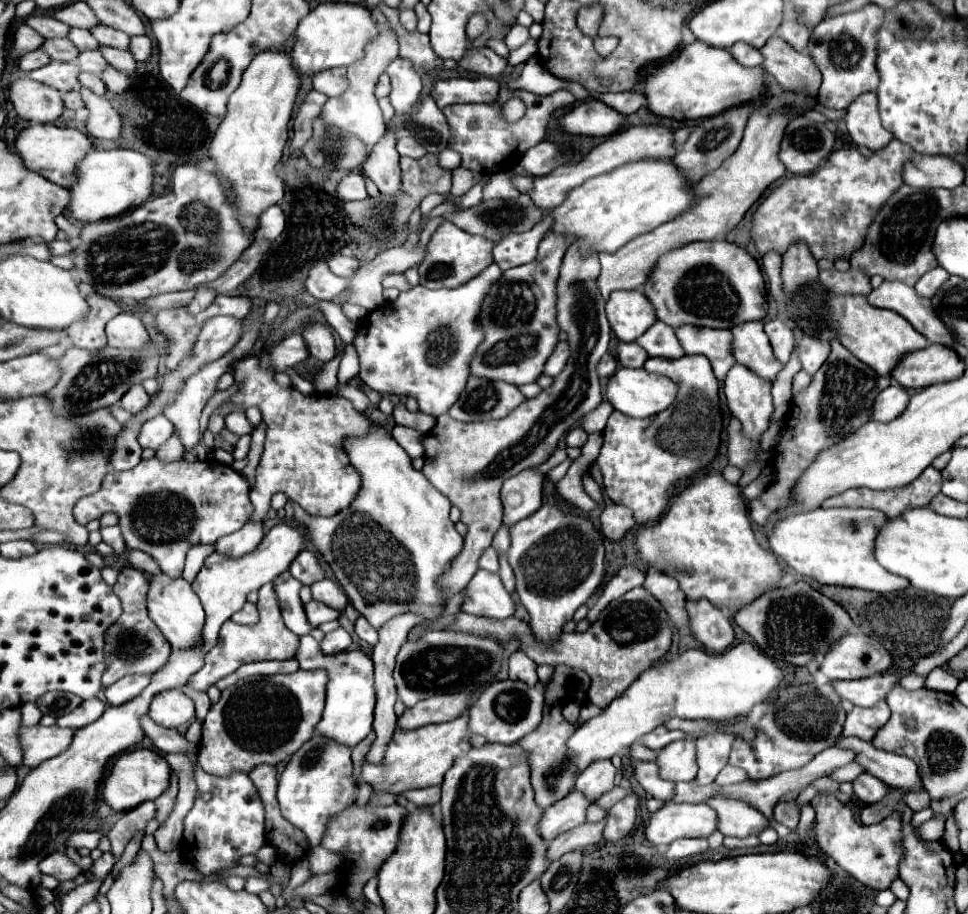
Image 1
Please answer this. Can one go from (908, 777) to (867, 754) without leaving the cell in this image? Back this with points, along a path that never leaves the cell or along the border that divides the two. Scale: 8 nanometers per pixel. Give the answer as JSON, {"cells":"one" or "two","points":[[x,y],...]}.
{"cells":"one","points":[[908,773]]}

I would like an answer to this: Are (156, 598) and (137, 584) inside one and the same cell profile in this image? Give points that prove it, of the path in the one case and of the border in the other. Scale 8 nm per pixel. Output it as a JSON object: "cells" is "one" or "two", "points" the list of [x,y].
{"cells":"two","points":[[150,576],[146,598],[148,614],[153,623],[167,638],[172,649]]}

